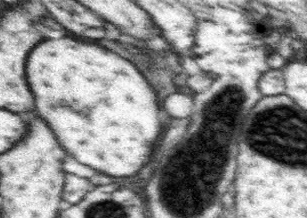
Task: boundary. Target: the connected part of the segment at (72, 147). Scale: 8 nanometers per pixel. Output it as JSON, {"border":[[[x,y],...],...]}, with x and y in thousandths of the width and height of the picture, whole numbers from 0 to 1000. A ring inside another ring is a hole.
{"border":[[[189,174],[143,183],[98,239],[85,275],[85,349],[111,422],[124,523],[176,596],[208,688],[254,743],[384,817],[443,807],[489,743],[544,546],[528,491],[515,486],[515,431],[430,284],[313,202],[274,202],[241,174]]]}

